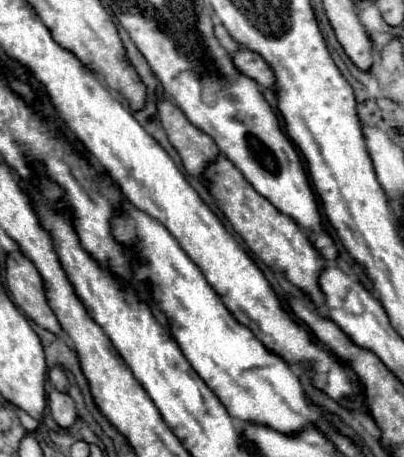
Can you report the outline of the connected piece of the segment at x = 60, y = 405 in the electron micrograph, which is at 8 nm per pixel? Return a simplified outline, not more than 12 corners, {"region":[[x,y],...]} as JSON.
{"region":[[65,393],[49,395],[49,409],[65,431],[77,421],[73,399]]}

